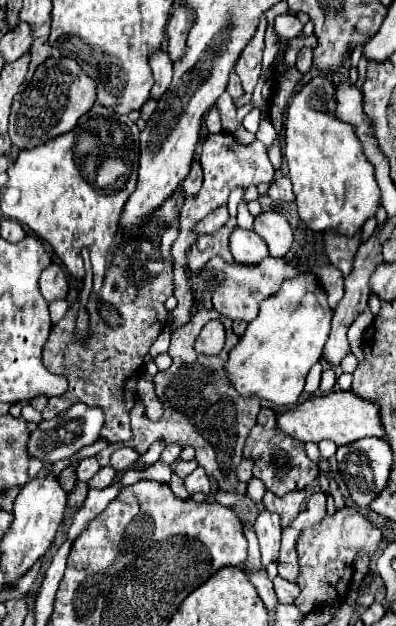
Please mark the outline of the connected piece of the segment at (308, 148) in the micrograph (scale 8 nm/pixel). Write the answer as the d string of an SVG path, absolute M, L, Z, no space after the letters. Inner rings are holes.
M314 76L292 96L286 112L284 158L294 186L298 214L312 230L336 230L354 236L364 222L376 214L380 204L374 168L354 134L354 126L334 118L334 82Z

